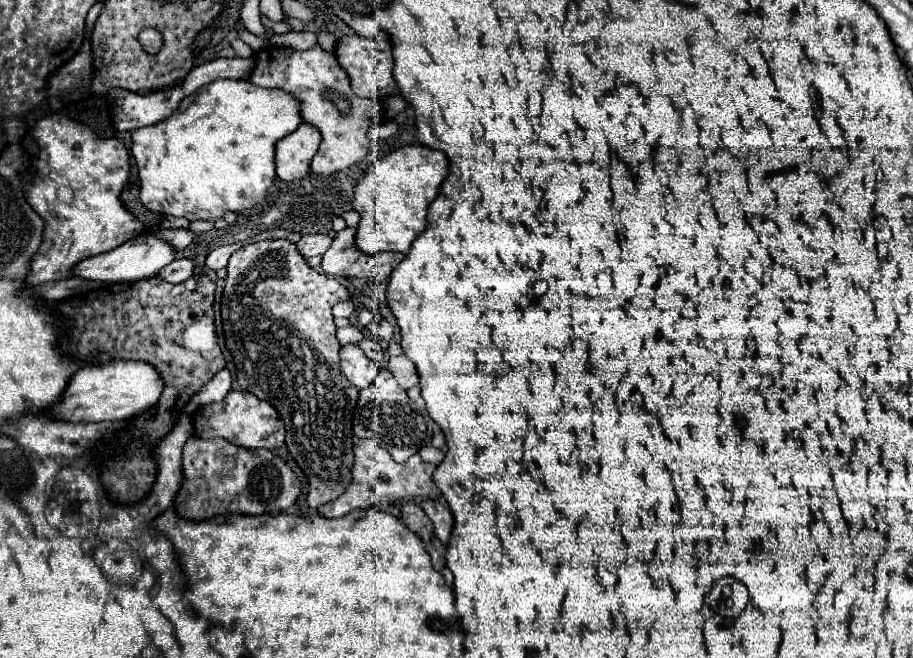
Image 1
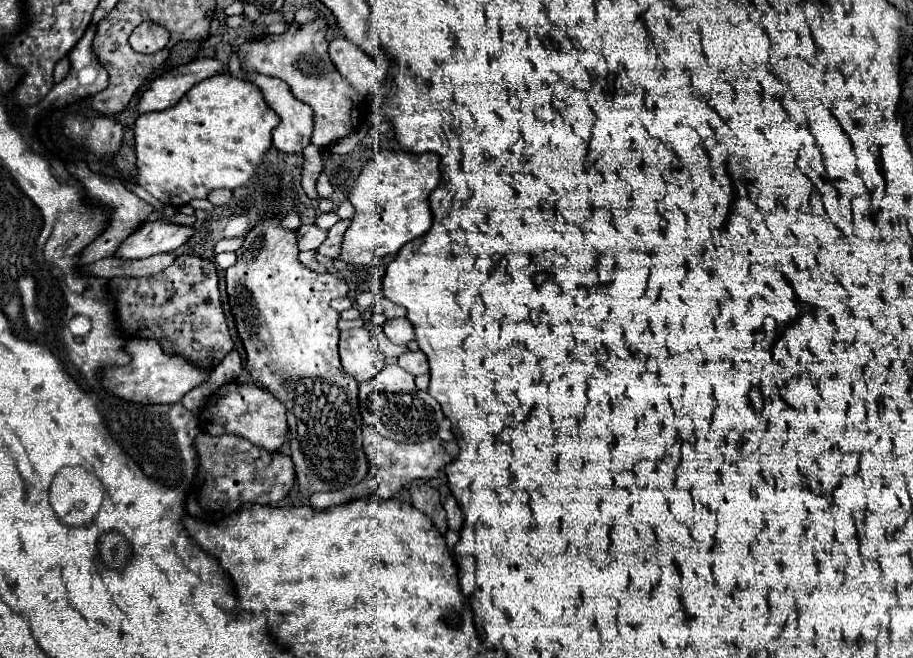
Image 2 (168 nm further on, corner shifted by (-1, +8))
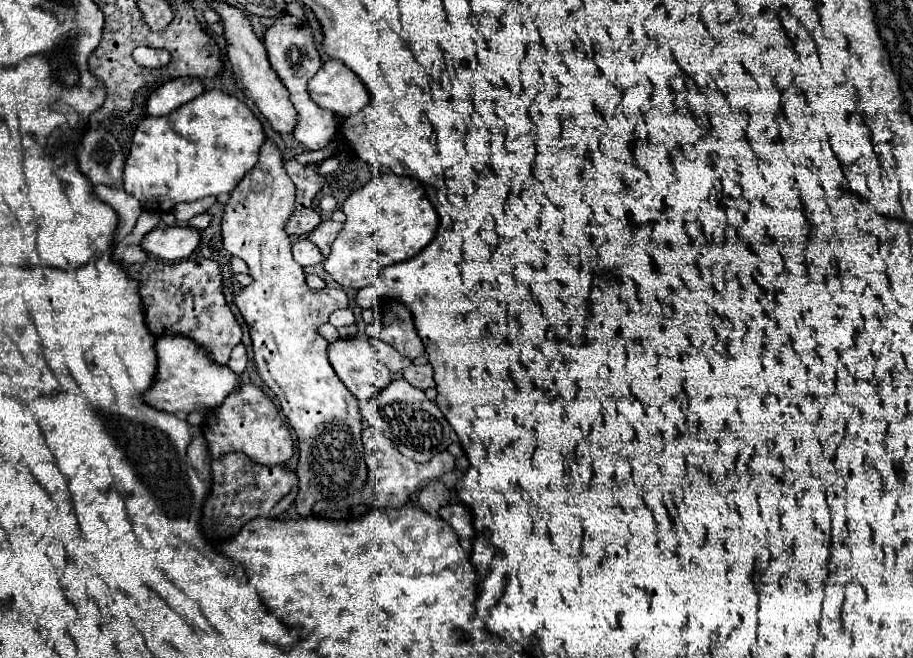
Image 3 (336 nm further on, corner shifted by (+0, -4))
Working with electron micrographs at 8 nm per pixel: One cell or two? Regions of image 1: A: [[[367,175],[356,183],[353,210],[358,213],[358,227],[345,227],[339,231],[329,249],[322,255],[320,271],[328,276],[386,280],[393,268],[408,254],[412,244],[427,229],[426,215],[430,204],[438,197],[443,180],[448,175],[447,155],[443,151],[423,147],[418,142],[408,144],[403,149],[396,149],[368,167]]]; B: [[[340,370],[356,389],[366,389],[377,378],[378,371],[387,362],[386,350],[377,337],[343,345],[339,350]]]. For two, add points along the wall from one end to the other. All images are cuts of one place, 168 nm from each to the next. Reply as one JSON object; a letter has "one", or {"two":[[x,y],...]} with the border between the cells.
{"A":{"two":[[356,228],[354,244],[365,254],[372,255],[382,251],[397,251],[405,255]]},"B":{"two":[[358,343],[358,346],[380,367]]}}

